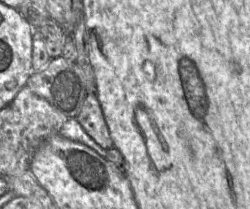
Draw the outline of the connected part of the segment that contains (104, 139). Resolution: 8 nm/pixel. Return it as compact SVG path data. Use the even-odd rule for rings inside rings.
M95 92L87 94L76 119L101 147L108 150L114 147L108 125Z

